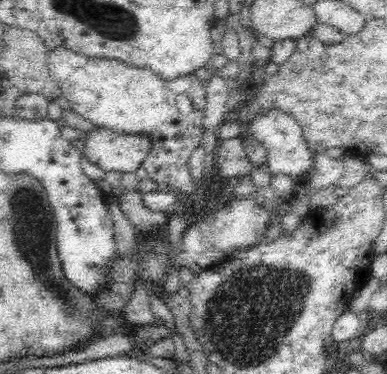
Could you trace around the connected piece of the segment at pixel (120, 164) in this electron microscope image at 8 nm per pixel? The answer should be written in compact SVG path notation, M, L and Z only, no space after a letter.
M96 127L83 136L84 156L108 172L136 173L149 155L151 140L144 134L118 134Z

